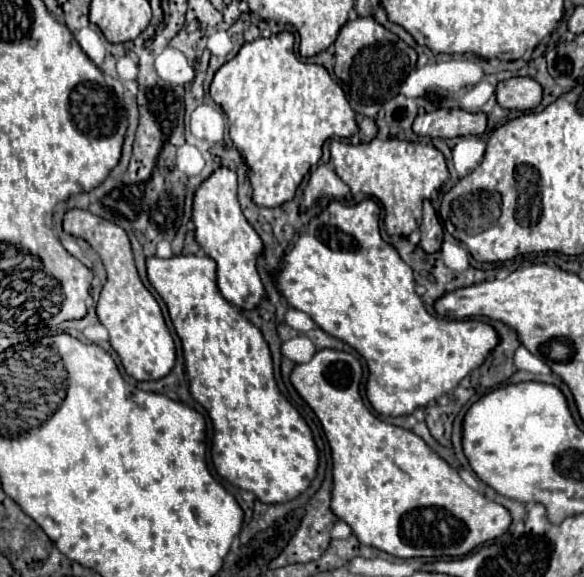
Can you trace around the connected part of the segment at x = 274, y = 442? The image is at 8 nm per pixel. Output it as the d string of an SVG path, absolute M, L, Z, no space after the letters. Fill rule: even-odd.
M180 254L172 258L146 258L148 280L154 290L162 296L168 306L170 320L184 348L184 366L190 384L192 398L208 412L214 434L212 434L212 462L216 472L234 484L236 488L252 492L266 504L288 502L306 490L316 476L318 450L312 440L312 432L298 410L280 394L274 374L272 356L262 332L244 318L244 314L232 306L216 286L216 262L210 256Z

